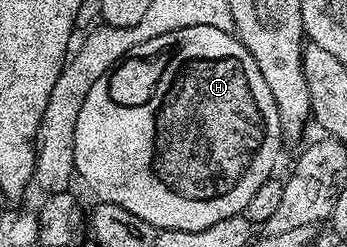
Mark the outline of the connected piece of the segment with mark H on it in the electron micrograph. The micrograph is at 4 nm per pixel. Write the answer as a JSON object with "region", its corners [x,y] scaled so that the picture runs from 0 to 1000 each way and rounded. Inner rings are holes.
{"region":[[[548,101],[536,117],[409,166],[409,182],[386,182],[386,198],[354,223],[331,271],[271,328],[259,377],[248,377],[248,409],[236,409],[236,441],[225,441],[225,506],[213,506],[213,668],[219,709],[242,721],[245,749],[280,789],[274,802],[285,818],[352,830],[352,846],[375,846],[375,862],[409,879],[409,895],[432,895],[432,911],[464,935],[568,935],[605,927],[605,911],[651,895],[651,879],[706,866],[720,798],[744,781],[744,761],[769,725],[787,721],[793,692],[784,688],[807,644],[807,591],[821,591],[821,579],[790,377],[778,377],[778,344],[767,344],[755,279],[744,279],[732,231],[720,231],[689,154],[669,126],[617,117],[605,101]]]}

